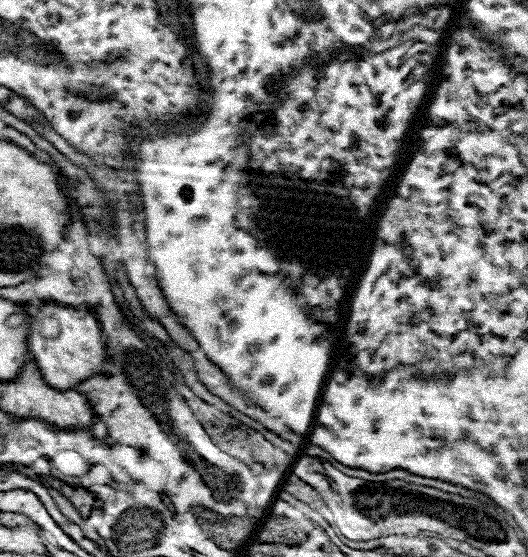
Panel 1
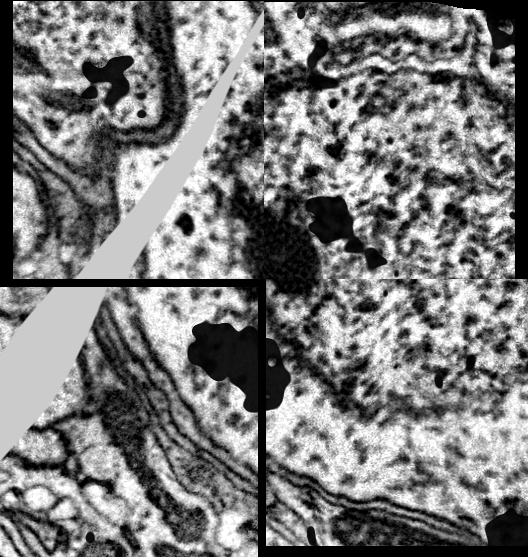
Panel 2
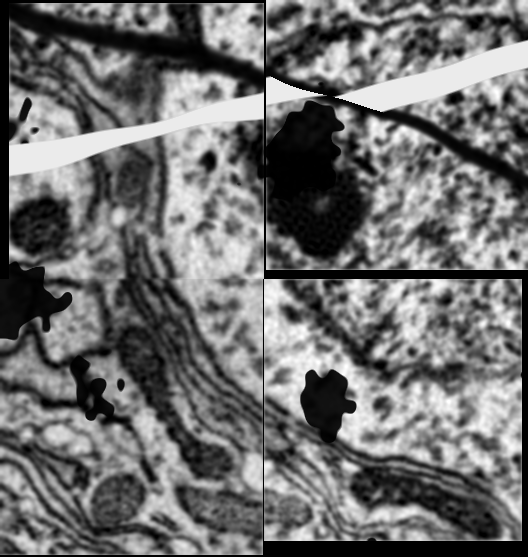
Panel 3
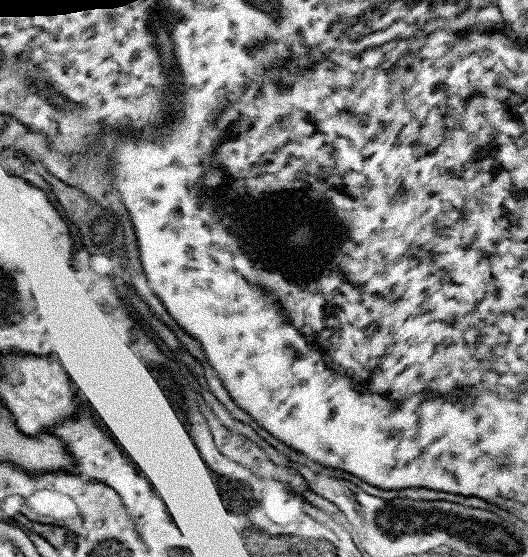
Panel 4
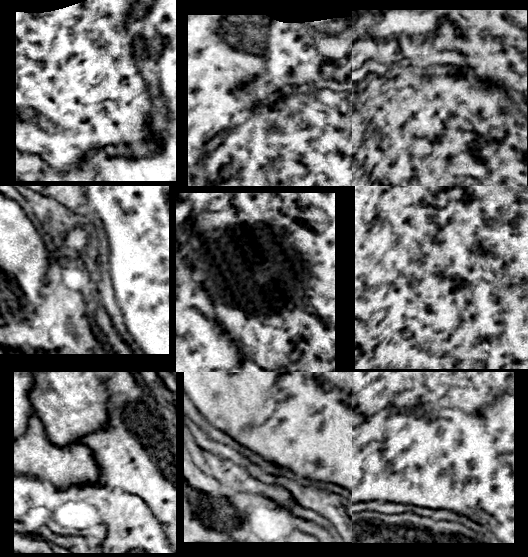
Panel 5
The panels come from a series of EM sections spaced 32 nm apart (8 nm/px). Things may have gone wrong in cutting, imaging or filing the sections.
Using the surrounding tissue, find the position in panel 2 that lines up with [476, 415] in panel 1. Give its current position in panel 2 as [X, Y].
[464, 451]

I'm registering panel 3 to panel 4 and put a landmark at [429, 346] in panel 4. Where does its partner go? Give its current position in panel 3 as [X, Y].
[424, 322]

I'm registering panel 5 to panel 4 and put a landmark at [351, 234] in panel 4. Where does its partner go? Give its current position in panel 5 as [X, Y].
[313, 269]

